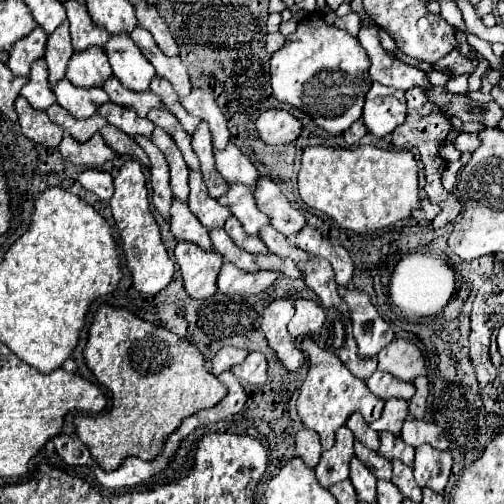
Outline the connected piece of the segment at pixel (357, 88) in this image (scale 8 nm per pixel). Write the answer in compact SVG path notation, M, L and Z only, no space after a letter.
M321 13L305 15L297 31L285 39L285 45L277 53L273 53L269 65L275 99L307 113L317 127L329 133L343 133L361 117L363 101L371 87L367 73L369 55L347 31L325 25Z

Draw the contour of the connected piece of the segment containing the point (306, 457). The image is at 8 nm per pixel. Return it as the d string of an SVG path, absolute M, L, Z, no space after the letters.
M301 429L301 431L297 433L297 439L295 439L295 441L297 441L295 455L301 457L301 459L305 461L305 465L309 465L311 469L315 469L317 463L319 463L321 453L323 453L317 433L313 433L311 429Z

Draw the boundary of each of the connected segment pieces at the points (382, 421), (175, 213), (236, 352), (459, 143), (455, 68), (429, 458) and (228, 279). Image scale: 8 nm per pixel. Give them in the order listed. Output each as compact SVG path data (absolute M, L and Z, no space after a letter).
M389 399L385 403L385 409L381 413L381 417L377 421L373 421L369 427L377 433L381 431L389 431L393 435L399 435L401 433L401 427L403 423L407 421L409 417L409 409L407 409L407 401L403 399Z
M173 199L171 205L171 233L179 241L191 241L205 251L213 251L209 231L199 223L199 219L189 211L189 207L177 199Z
M223 347L215 357L213 357L213 369L211 373L213 375L219 375L227 369L231 369L233 365L241 363L245 357L247 357L247 349L237 349L237 347Z
M461 133L461 135L453 141L453 145L455 145L459 151L463 151L463 153L465 153L465 151L473 153L479 143L481 143L481 141L479 141L477 133Z
M457 45L457 47L455 47L451 53L447 53L447 55L445 55L441 61L433 63L433 69L437 69L437 71L447 69L447 71L451 71L453 75L471 73L475 67L477 67L477 61L467 59L467 55L463 55L463 53L459 51L459 45Z
M421 445L419 449L415 449L415 481L417 485L429 487L435 493L443 493L449 473L451 473L451 453L449 451L437 451L429 445Z
M223 263L217 289L223 295L241 295L241 297L253 297L263 293L267 287L273 285L277 279L275 271L257 271L257 273L245 273L237 269L233 263Z

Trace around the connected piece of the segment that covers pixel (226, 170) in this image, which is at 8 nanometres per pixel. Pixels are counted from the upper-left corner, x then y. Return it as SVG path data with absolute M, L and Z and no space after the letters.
M229 143L229 147L223 151L215 151L215 161L219 173L227 183L241 183L249 189L255 189L259 177L257 167L233 143Z

